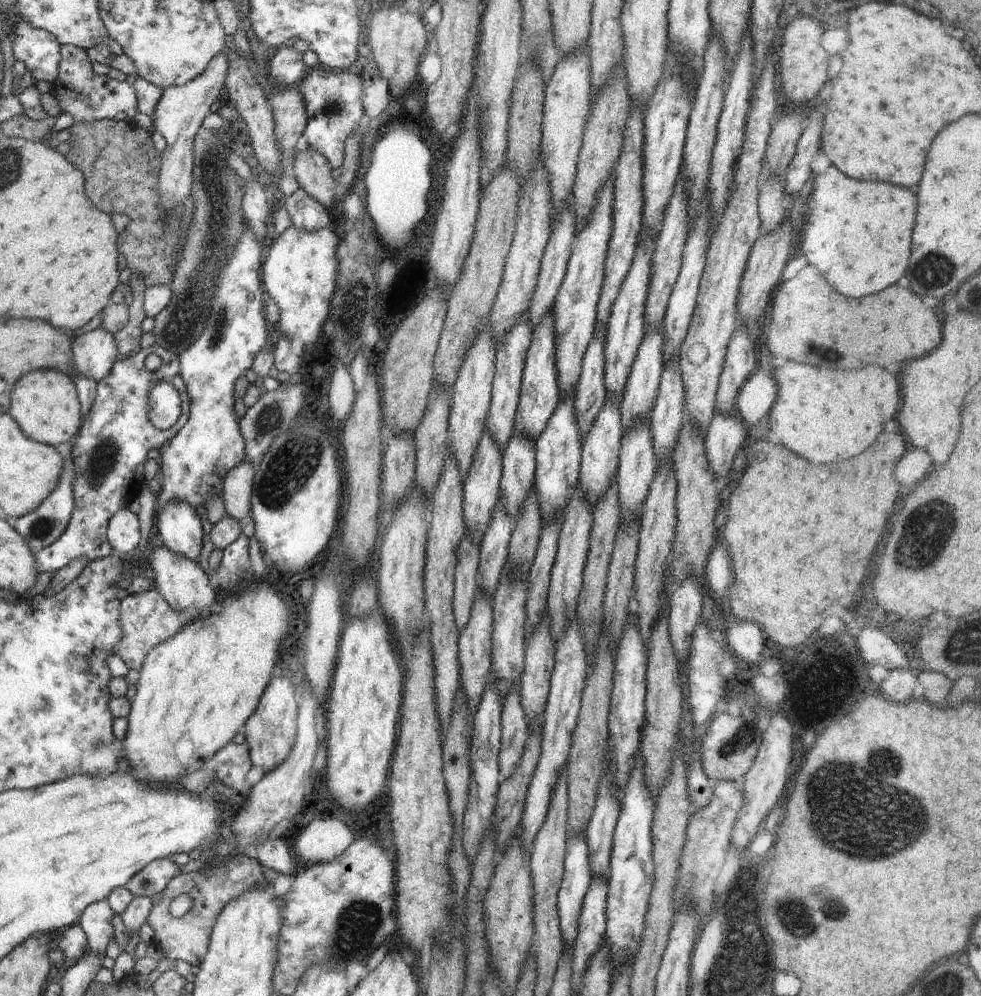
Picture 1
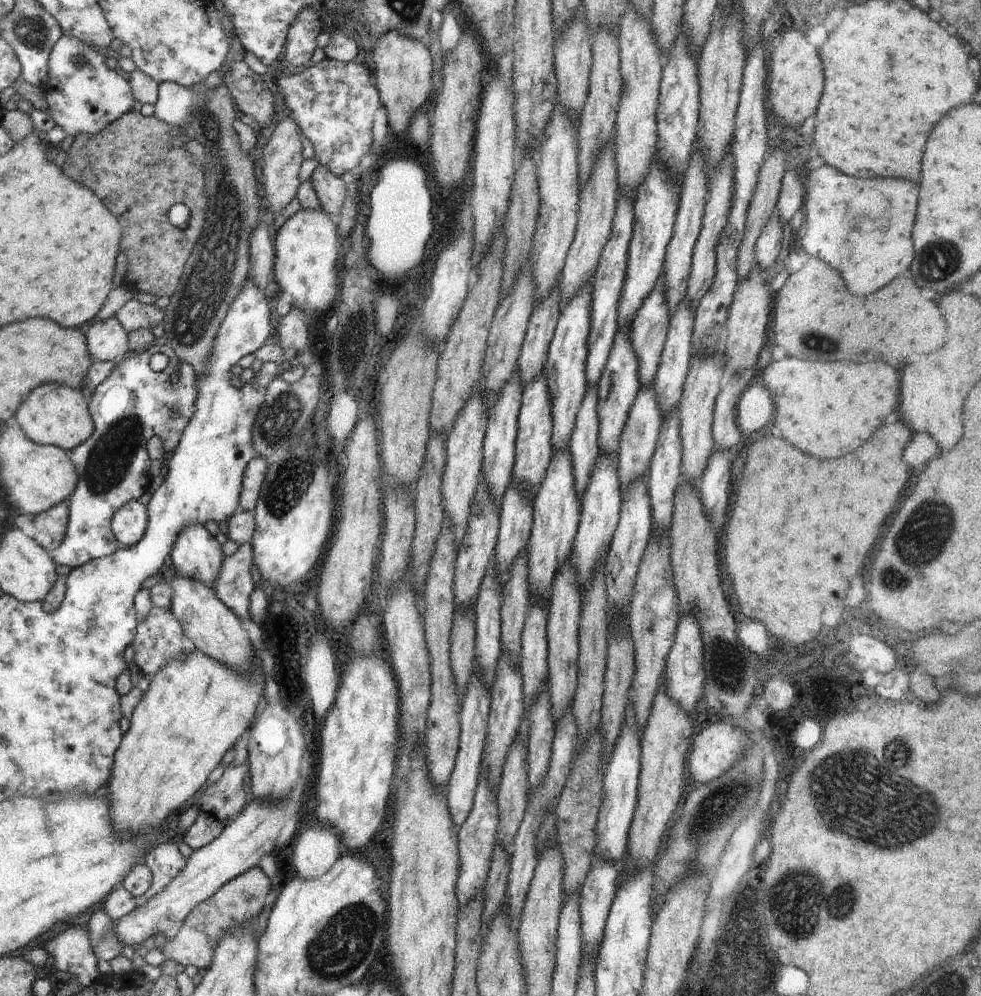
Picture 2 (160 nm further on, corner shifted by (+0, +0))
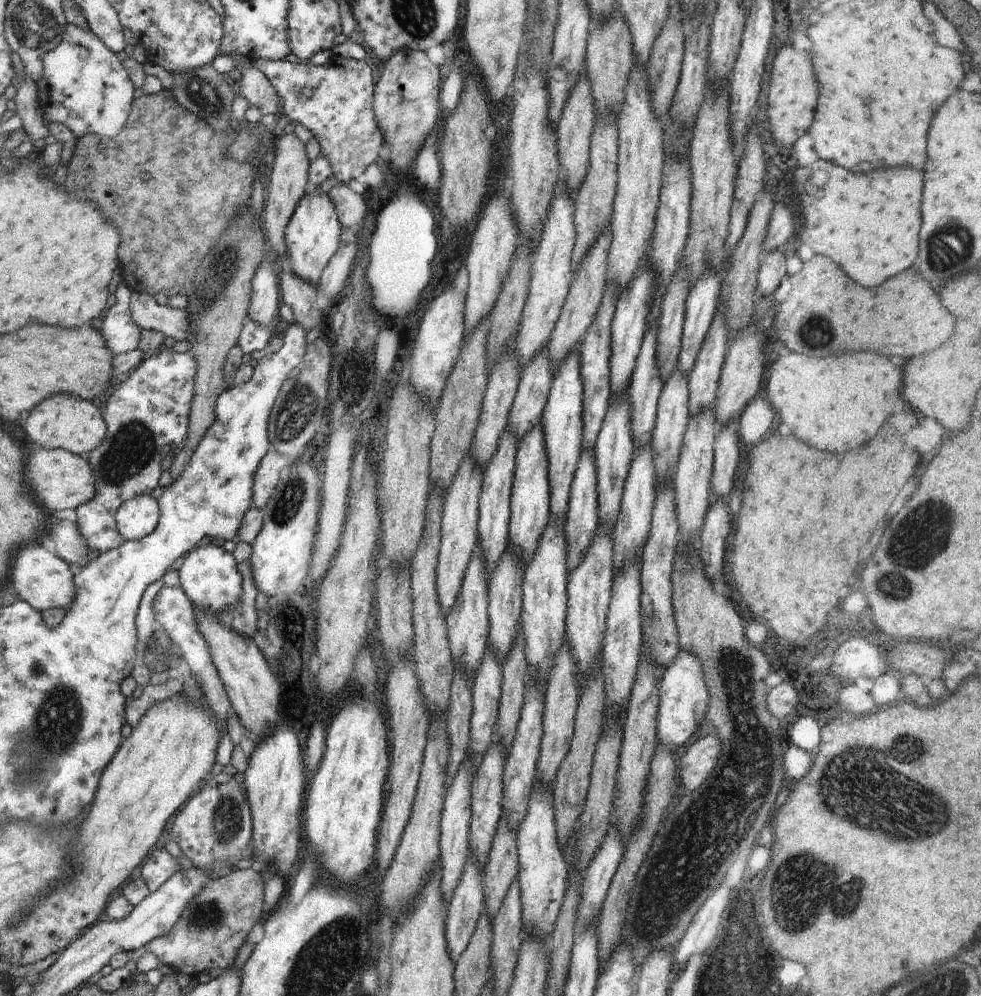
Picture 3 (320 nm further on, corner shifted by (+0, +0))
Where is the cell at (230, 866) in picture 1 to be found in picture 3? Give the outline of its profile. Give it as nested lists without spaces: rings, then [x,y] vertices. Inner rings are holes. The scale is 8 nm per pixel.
[[[249,866],[234,868],[222,877],[208,882],[194,896],[194,900],[190,900],[190,904],[186,906],[174,928],[167,934],[148,942],[145,948],[152,952],[162,965],[171,967],[176,974],[187,974],[192,979],[210,968],[220,968],[220,970],[230,968],[233,966],[238,950],[254,930],[256,922],[263,918],[263,888],[262,876],[258,872]]]

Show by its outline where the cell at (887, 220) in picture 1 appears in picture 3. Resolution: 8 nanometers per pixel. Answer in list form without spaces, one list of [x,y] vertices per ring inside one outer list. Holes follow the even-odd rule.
[[[826,160],[795,170],[794,198],[798,198],[798,214],[804,222],[798,234],[816,254],[838,262],[854,282],[866,288],[880,286],[916,262],[922,224],[922,172],[898,166],[854,174]],[[818,180],[826,184],[814,186]]]

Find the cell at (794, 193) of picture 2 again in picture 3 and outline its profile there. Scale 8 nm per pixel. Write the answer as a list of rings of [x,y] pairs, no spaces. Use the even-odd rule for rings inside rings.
[[[782,201],[775,202],[770,216],[768,230],[764,236],[764,250],[786,251],[794,234],[794,218],[790,208]]]

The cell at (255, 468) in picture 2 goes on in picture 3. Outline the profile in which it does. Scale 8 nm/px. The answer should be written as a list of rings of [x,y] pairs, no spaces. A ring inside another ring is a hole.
[[[269,451],[261,461],[254,476],[253,505],[262,510],[266,507],[271,495],[275,492],[282,470],[285,470],[295,460],[290,460],[277,451]]]

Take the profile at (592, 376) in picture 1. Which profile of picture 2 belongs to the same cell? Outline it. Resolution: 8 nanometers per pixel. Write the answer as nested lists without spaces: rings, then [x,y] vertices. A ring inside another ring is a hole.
[[[595,385],[592,389],[588,389],[585,394],[567,446],[567,451],[571,454],[574,488],[579,505],[601,452],[597,443],[599,433],[597,402]]]

